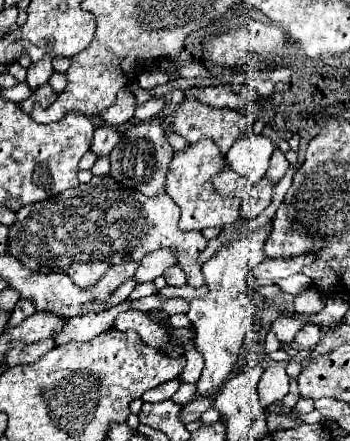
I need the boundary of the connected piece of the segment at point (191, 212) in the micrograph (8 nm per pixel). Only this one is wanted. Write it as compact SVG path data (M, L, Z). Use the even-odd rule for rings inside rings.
M199 141L193 147L185 147L179 155L173 157L167 173L167 195L179 205L181 219L179 225L185 231L201 231L207 227L227 227L233 225L241 211L237 209L237 201L229 201L229 197L221 197L215 193L211 185L211 177L221 173L227 167L223 155L219 153L213 141Z

